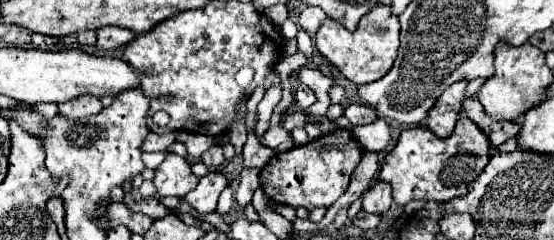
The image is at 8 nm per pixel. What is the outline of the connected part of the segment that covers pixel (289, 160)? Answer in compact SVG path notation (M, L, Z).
M338 129L306 145L276 153L260 171L260 185L266 197L280 205L290 205L294 209L306 207L308 211L316 207L330 207L348 189L350 175L360 159L362 149L358 141L346 129Z

